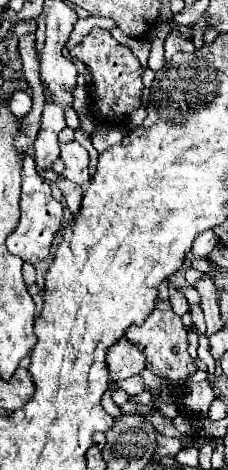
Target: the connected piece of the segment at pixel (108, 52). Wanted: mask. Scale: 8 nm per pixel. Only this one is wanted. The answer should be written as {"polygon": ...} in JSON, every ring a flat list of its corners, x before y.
{"polygon":[[91,29,89,35,83,37,79,45,71,49,71,57,83,61,89,71,91,71,91,81,93,81,93,97,95,97,95,107,93,107,93,117,97,123,115,123,139,109,141,101,141,91,143,91,143,81,141,73,143,67,139,59,133,55,133,51,125,45,121,45,117,39,107,29]]}

